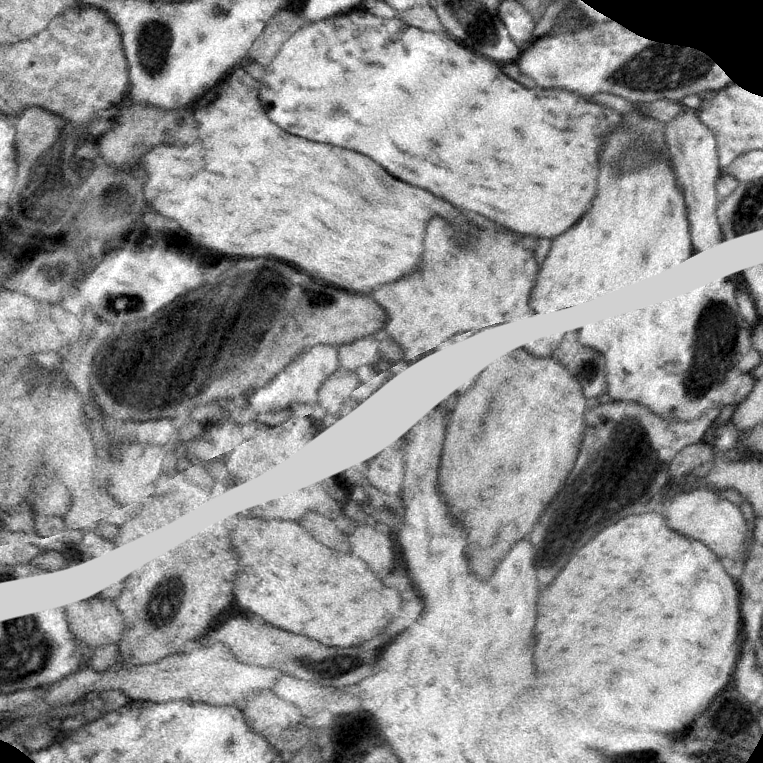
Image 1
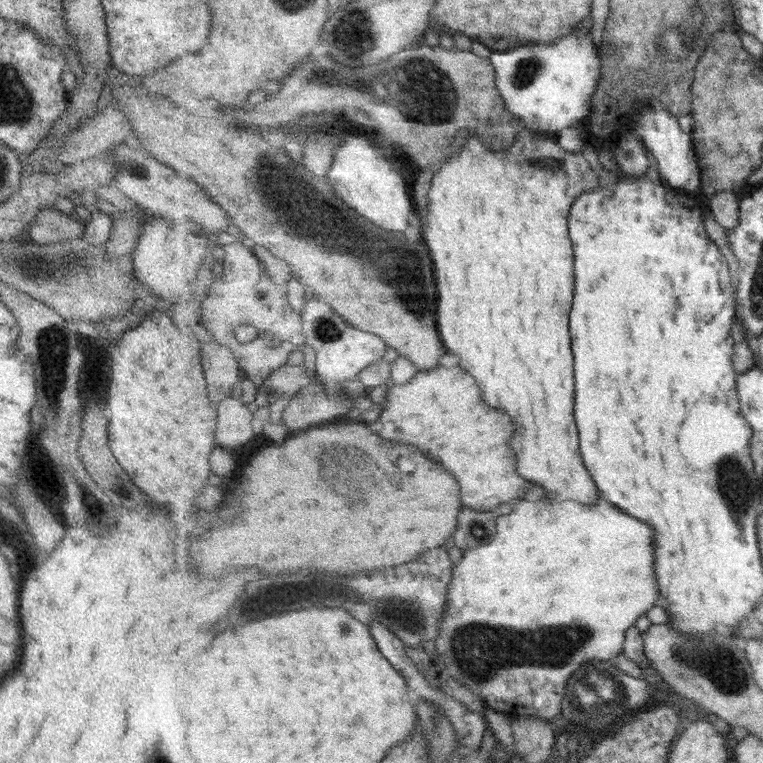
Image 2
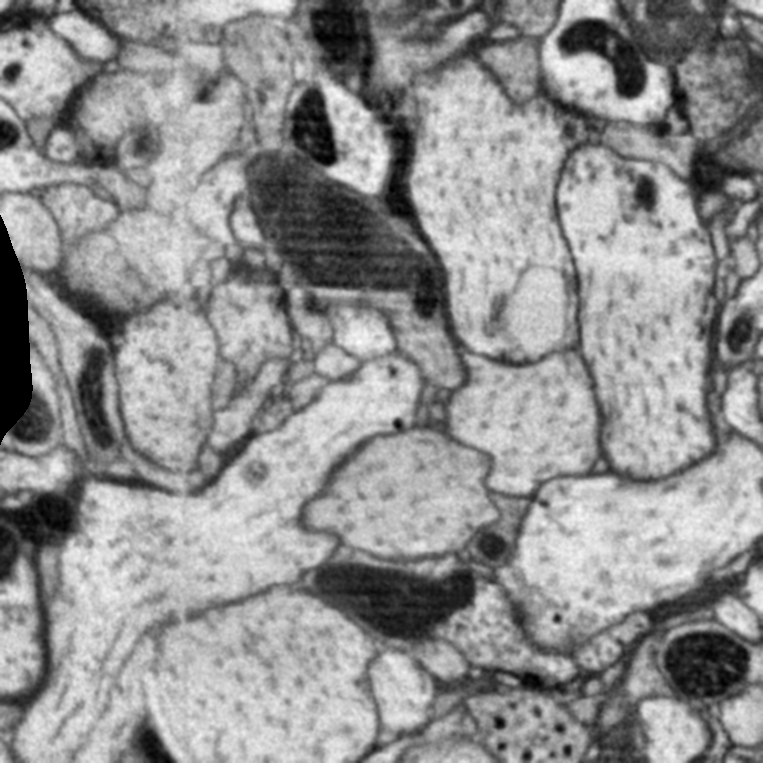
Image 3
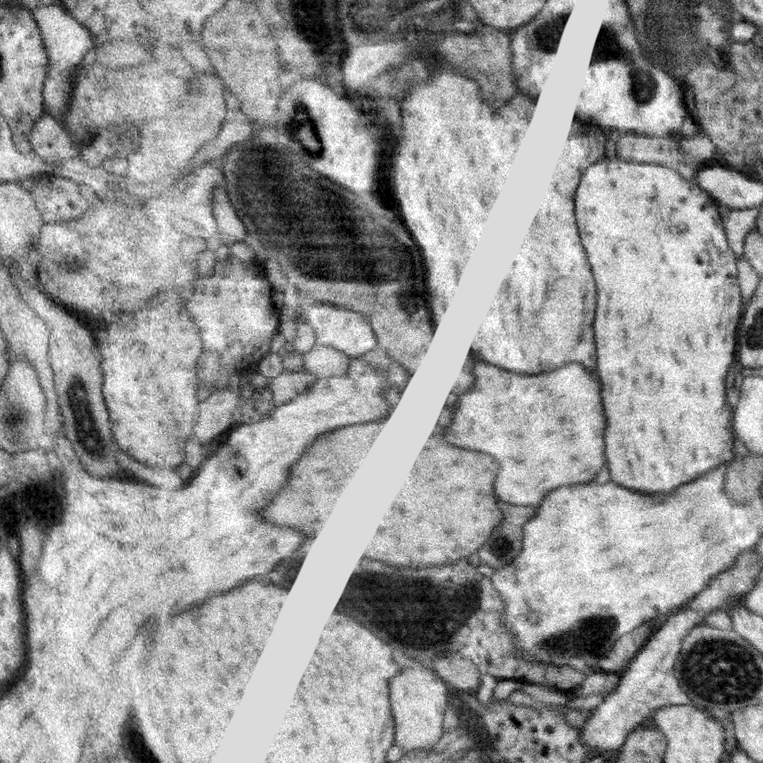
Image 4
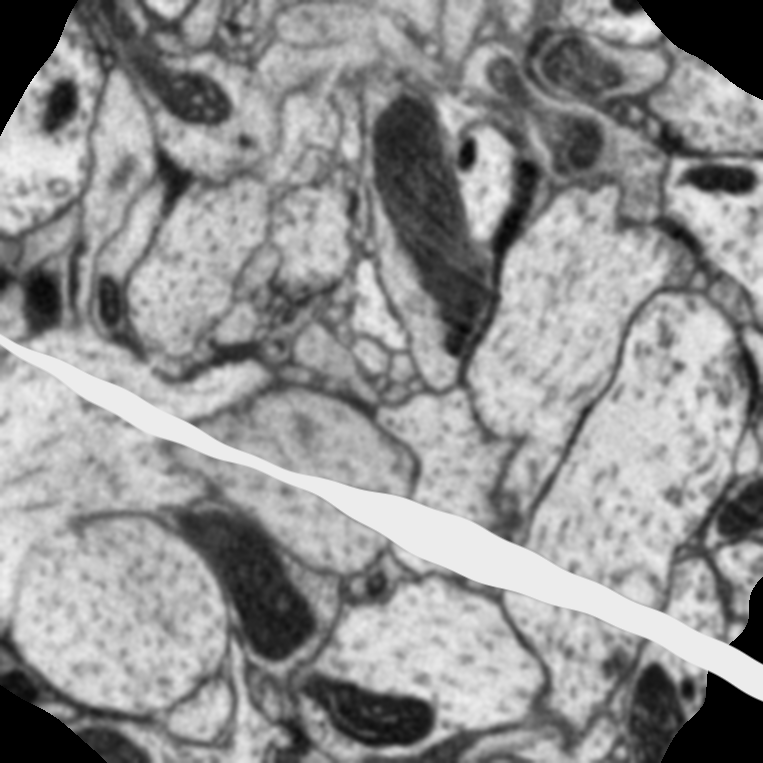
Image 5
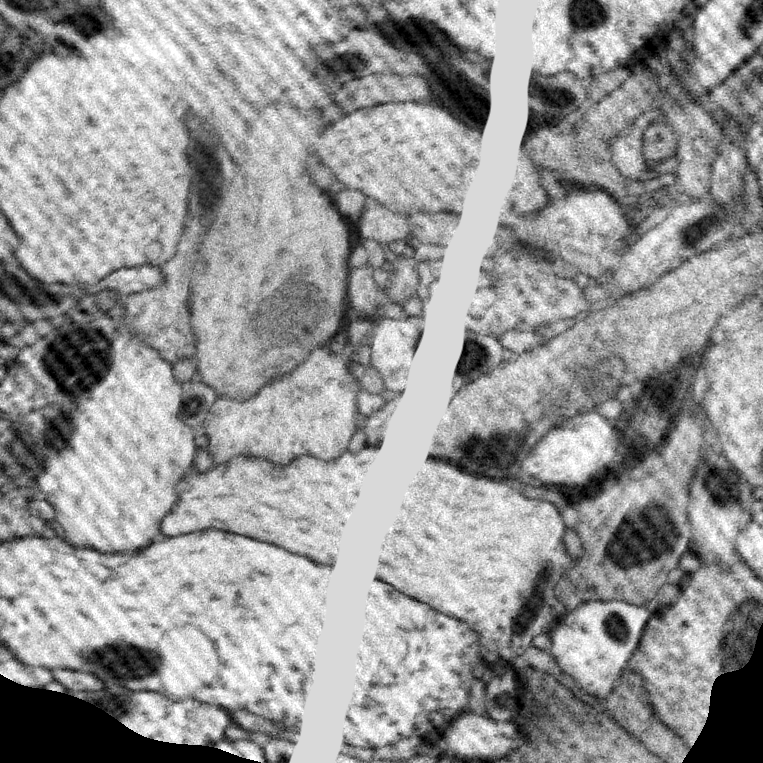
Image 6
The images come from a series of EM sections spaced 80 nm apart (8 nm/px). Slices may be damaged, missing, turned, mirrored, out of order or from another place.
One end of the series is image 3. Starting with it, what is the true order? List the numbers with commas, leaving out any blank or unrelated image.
3, 4, 1, 5, 2, 6

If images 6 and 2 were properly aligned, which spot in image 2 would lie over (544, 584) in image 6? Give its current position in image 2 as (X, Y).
(506, 166)

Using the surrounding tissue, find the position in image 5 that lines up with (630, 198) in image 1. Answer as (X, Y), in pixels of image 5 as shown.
(532, 674)

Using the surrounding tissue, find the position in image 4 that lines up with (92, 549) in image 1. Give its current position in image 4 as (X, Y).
(60, 196)

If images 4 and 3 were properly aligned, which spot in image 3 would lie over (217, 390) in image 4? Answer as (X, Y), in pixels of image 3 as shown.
(233, 397)

